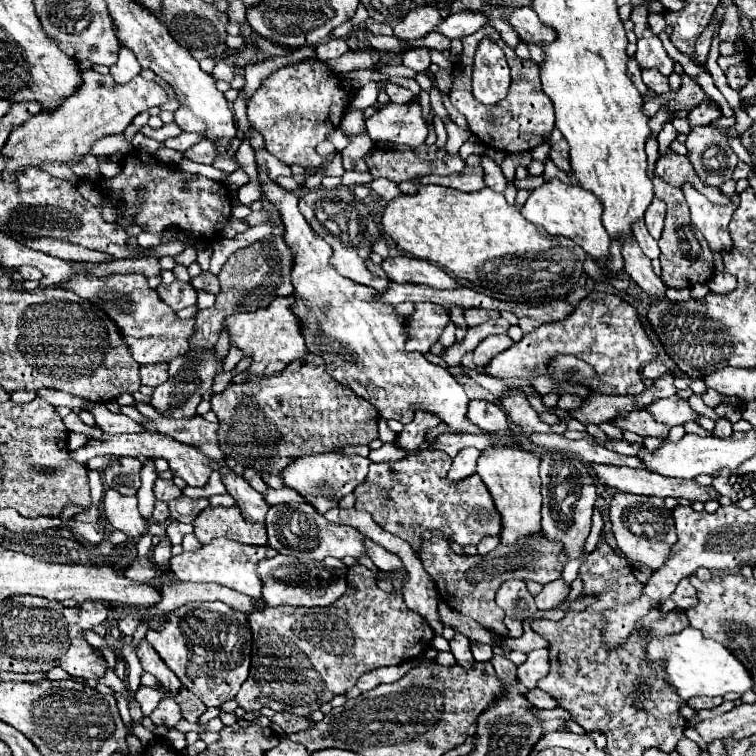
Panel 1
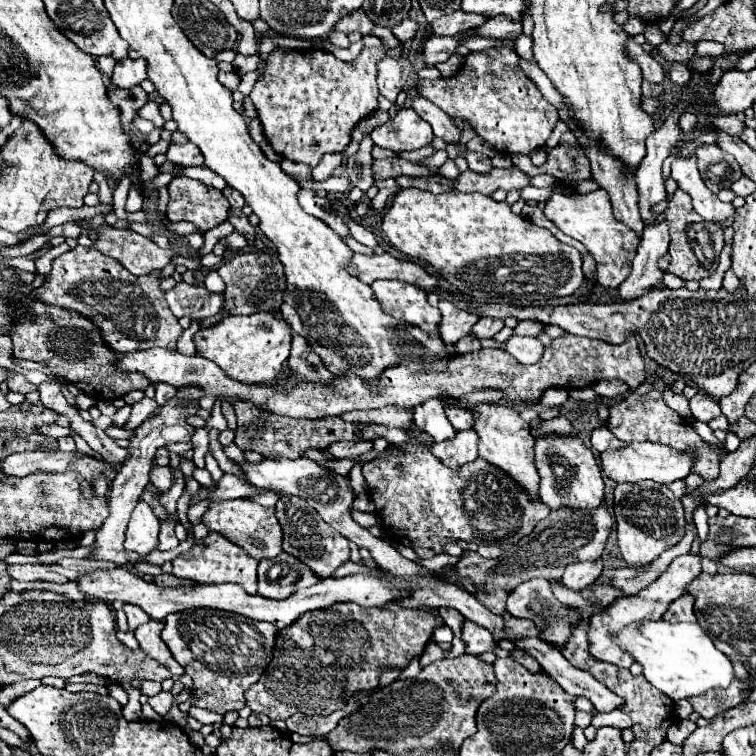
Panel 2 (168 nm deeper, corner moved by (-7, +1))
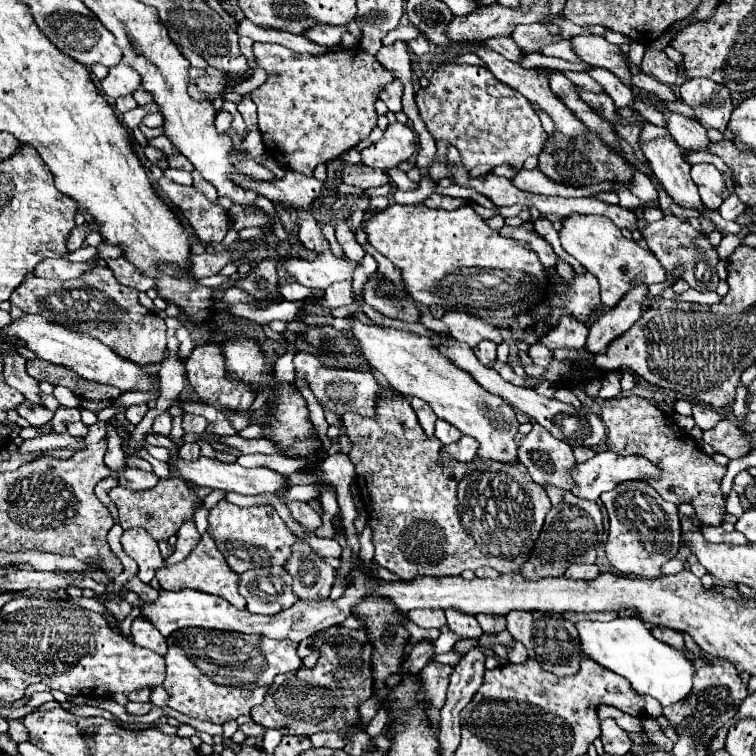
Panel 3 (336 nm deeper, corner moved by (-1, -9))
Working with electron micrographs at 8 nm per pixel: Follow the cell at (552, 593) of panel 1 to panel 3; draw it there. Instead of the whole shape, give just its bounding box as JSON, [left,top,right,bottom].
[565,564,599,580]

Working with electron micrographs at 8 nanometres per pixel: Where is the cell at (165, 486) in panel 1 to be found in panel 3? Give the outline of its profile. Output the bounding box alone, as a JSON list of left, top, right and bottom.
[117,468,159,490]

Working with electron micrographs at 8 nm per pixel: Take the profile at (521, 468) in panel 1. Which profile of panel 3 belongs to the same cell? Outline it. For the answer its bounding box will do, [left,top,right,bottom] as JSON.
[347,314,519,462]

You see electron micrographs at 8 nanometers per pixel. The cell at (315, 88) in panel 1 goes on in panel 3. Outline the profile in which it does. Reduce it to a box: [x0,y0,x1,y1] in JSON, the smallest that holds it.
[249,42,395,176]

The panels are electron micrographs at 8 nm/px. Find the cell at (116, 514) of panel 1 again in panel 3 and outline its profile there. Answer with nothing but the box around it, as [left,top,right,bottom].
[121,528,165,584]

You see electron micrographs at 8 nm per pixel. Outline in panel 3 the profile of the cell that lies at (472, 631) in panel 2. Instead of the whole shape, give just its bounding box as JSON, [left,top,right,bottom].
[445,608,483,638]

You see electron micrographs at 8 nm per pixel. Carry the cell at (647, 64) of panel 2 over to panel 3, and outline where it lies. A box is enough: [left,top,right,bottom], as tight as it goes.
[571,36,633,86]

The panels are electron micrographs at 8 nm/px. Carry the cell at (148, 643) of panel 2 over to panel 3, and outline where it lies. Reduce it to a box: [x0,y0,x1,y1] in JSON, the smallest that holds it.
[131,616,167,654]

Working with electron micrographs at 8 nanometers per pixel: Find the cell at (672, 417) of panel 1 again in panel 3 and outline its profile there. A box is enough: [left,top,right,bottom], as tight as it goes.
[693,404,721,430]

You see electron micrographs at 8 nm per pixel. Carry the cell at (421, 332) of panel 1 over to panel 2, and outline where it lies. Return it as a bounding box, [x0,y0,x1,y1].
[437,300,479,344]

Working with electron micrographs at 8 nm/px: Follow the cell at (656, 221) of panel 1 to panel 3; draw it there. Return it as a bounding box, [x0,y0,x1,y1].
[585,284,647,354]

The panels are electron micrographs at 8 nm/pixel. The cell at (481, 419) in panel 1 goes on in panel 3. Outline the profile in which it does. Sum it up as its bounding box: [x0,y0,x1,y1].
[435,420,461,444]

